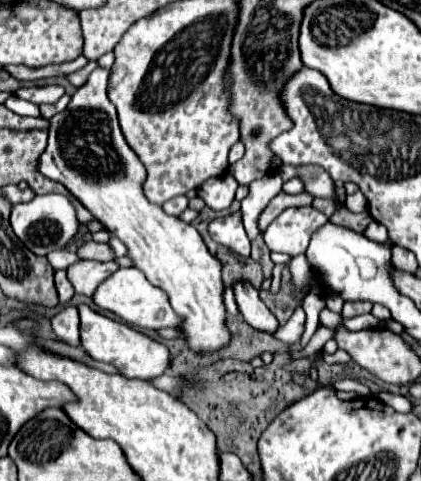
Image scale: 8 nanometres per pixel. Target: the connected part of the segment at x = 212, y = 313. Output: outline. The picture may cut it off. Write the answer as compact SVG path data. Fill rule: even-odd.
M97 67L89 75L87 83L73 93L67 109L49 119L49 143L43 155L39 157L37 169L47 179L63 183L93 213L93 217L99 219L109 229L111 235L119 237L127 245L129 257L135 261L135 267L145 273L149 283L153 283L155 287L163 289L169 295L171 307L179 317L185 319L181 329L189 347L193 351L205 351L205 353L217 351L225 347L231 339L225 325L227 311L223 305L221 261L207 251L201 235L191 223L183 223L179 217L167 215L159 205L149 203L147 197L143 195L141 183L145 181L145 167L139 161L139 157L131 151L131 147L127 145L121 133L115 107L107 97L107 79L109 79L109 71Z

